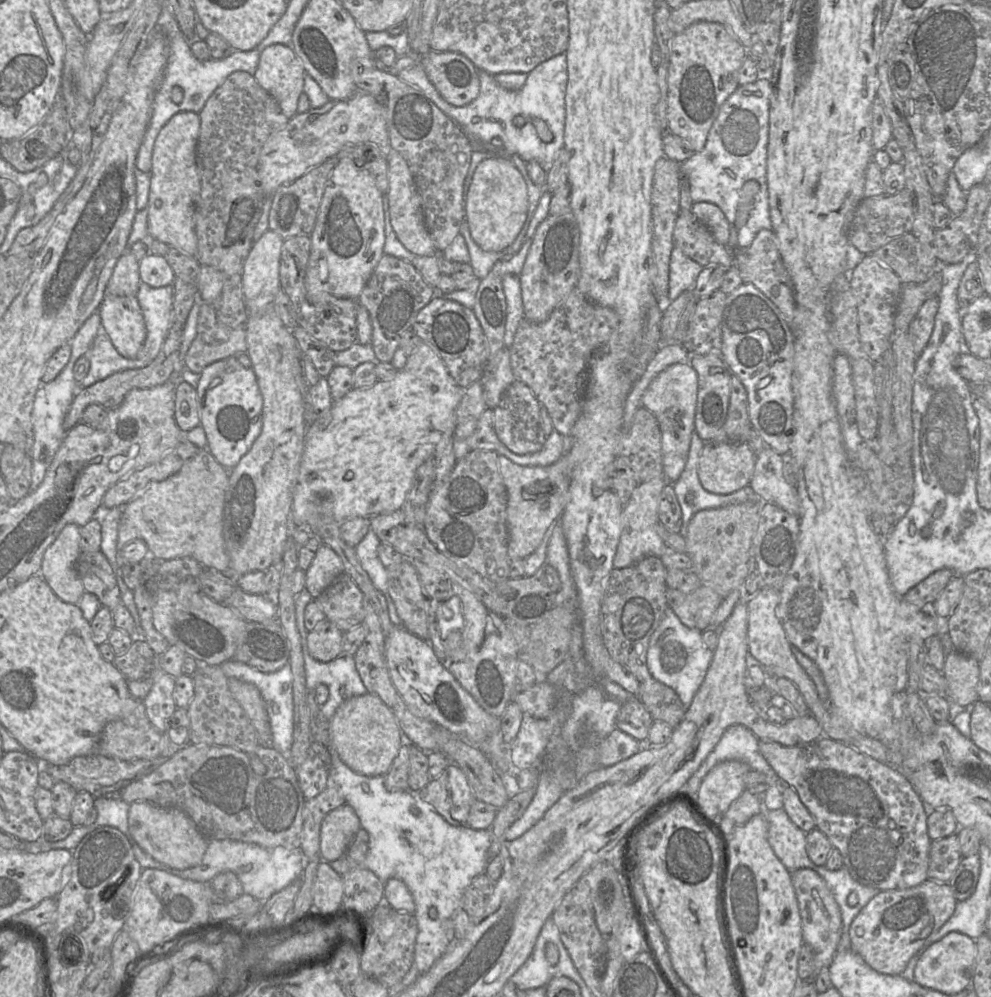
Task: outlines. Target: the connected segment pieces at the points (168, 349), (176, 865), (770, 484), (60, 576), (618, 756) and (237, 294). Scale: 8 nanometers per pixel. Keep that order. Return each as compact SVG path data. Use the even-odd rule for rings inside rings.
M173 322L160 352L148 366L114 373L90 387L79 389L63 420L63 428L65 431L68 432L81 422L84 410L91 404L97 404L106 410L116 409L123 403L127 394L131 390L149 389L171 380L173 377L173 371L179 361L183 328L183 324L174 324Z
M146 801L130 804L129 831L138 845L155 860L177 870L199 865L207 850L208 840L192 819L176 807L161 807Z
M765 447L756 453L750 487L758 498L756 501L772 502L799 518L800 500L785 480L783 466L782 456L772 448Z
M67 524L44 552L38 575L65 603L77 604L85 592L76 569L80 553L80 533L76 524Z
M615 728L599 743L592 743L598 754L601 767L609 767L636 754L644 744Z
M227 277L221 295L212 302L201 302L197 321L197 334L184 359L184 365L193 373L201 374L204 368L214 362L237 353L247 353L248 311L242 287L242 277Z

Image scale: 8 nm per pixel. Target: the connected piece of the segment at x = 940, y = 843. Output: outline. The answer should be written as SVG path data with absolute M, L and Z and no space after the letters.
M958 835L932 840L929 851L928 879L947 883L963 858Z

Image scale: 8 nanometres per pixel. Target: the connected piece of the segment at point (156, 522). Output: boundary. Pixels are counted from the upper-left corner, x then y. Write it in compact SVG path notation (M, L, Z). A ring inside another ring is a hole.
M205 449L185 462L176 474L150 483L122 509L117 550L135 539L141 539L156 559L191 557L204 568L230 571L230 558L222 533L228 474L229 471Z

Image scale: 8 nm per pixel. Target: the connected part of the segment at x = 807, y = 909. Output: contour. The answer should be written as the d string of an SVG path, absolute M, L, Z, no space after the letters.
M801 868L791 873L802 925L803 942L814 952L814 978L833 961L842 934L840 908L825 880L814 870Z

